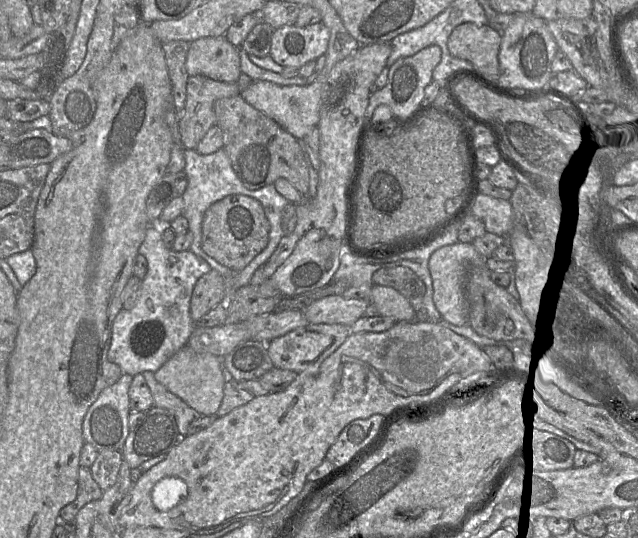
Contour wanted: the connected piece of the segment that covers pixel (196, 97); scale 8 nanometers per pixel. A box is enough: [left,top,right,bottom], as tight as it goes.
[178,75,241,150]

